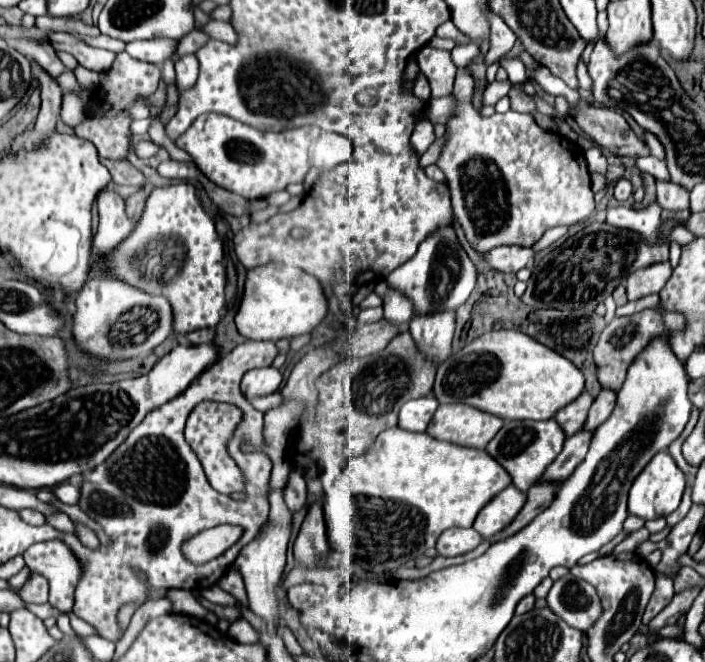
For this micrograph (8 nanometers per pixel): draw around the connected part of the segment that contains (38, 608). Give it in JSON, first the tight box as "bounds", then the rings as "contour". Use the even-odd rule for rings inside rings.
{"bounds":[25,602,59,620],"contour":[[[25,602],[25,608],[27,608],[29,612],[33,612],[35,616],[39,616],[41,620],[45,620],[45,618],[49,618],[49,616],[57,616],[57,614],[59,614],[51,604],[27,604],[27,602]]]}

